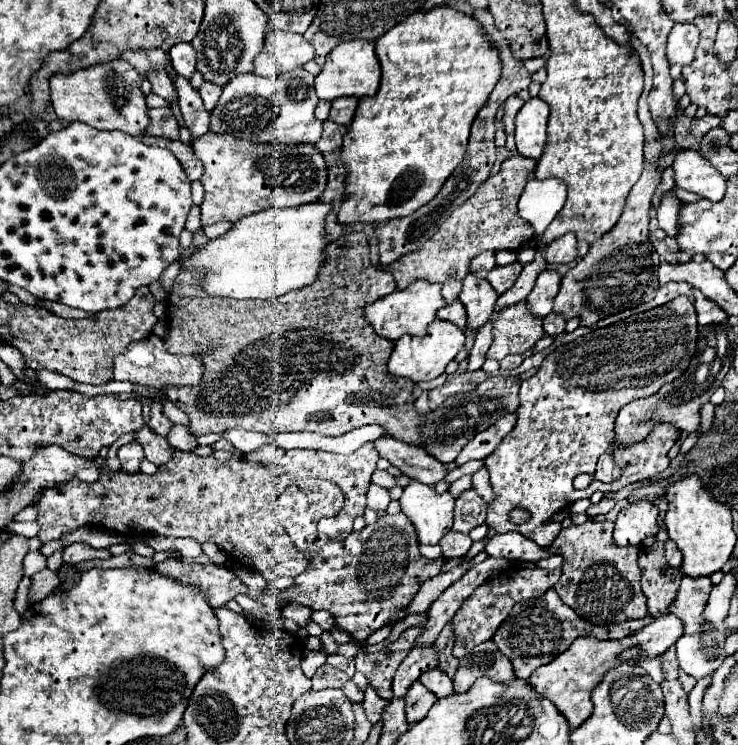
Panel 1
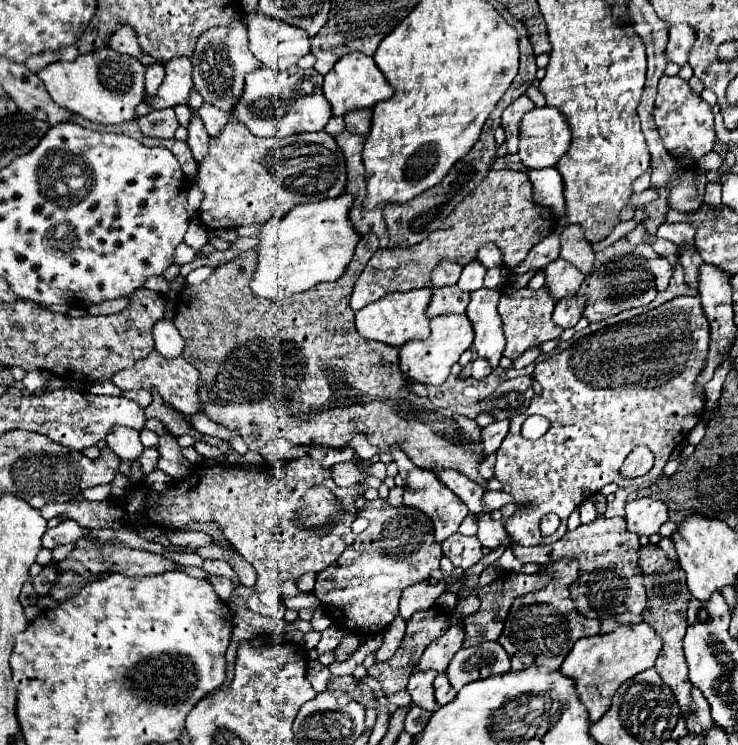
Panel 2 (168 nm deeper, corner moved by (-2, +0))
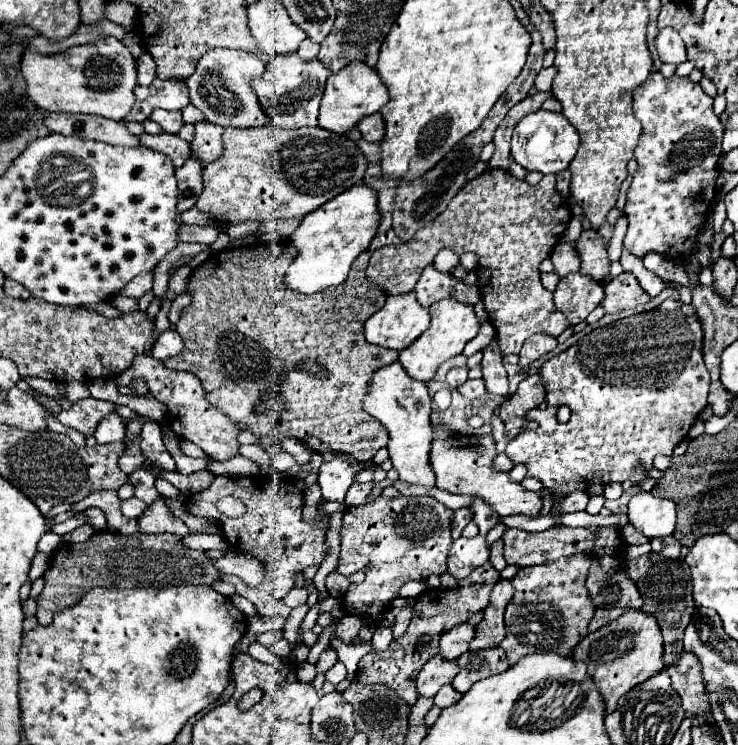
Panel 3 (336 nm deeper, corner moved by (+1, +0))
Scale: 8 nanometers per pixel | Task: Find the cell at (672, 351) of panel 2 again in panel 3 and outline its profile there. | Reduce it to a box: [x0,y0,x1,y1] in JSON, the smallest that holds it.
[505,300,711,504]

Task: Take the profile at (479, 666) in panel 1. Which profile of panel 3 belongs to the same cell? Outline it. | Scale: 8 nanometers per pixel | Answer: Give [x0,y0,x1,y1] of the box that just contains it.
[451,648,509,694]

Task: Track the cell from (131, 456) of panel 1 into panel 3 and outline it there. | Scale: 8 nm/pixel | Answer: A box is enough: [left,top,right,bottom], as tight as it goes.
[93,412,125,444]

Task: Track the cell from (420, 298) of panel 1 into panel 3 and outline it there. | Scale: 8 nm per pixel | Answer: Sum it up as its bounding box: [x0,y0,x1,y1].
[365,292,429,350]

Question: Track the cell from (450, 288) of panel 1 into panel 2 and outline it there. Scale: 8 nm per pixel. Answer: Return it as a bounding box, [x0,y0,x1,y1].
[432,262,462,288]

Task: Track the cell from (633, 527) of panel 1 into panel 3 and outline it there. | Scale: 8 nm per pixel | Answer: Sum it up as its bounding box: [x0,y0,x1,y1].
[629,492,675,538]

